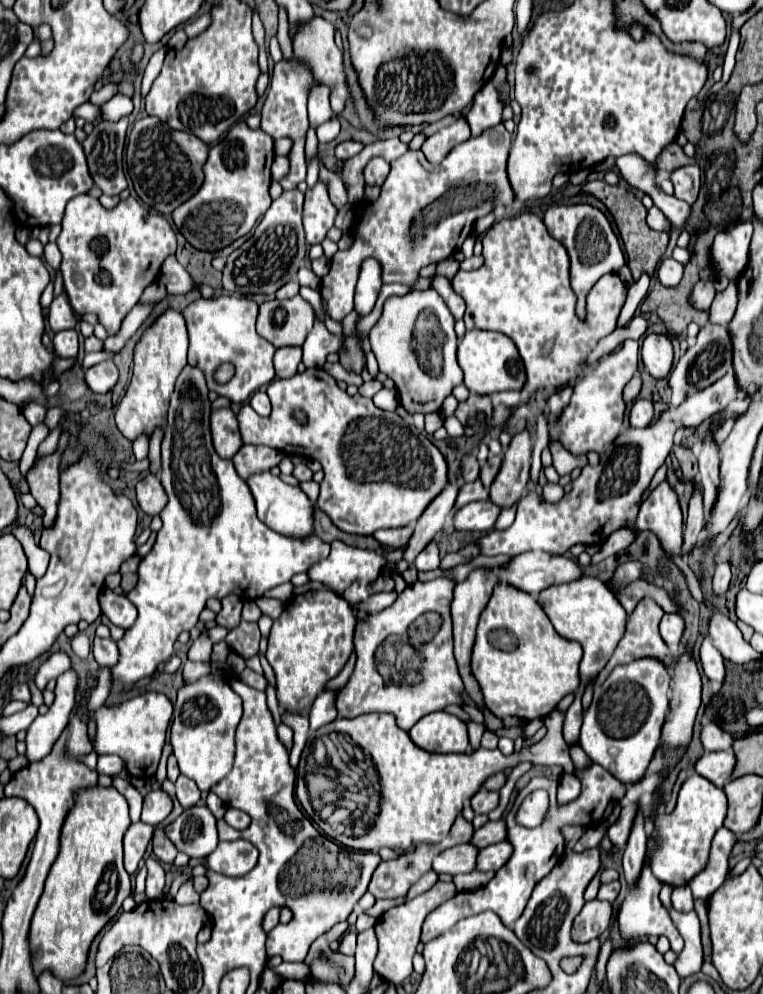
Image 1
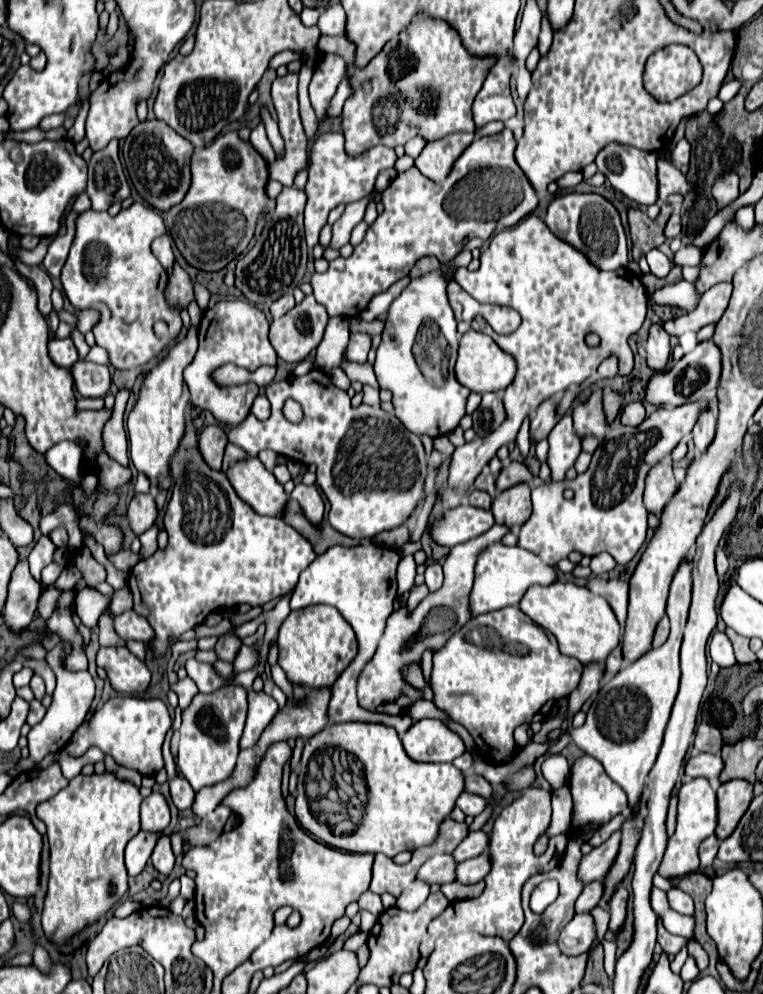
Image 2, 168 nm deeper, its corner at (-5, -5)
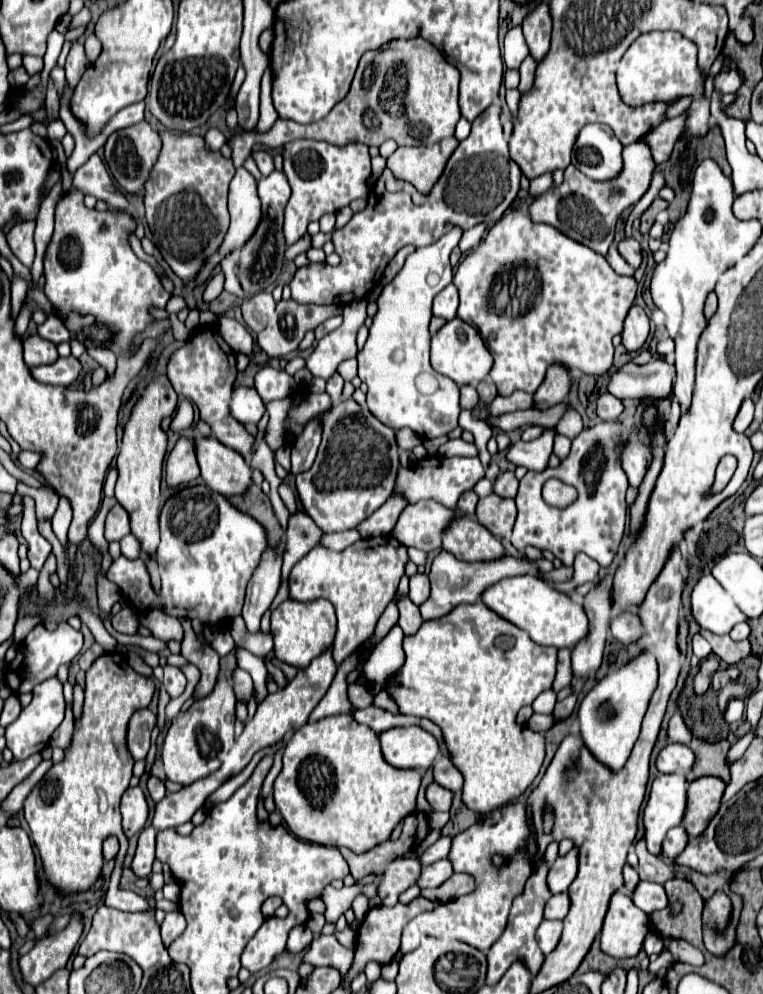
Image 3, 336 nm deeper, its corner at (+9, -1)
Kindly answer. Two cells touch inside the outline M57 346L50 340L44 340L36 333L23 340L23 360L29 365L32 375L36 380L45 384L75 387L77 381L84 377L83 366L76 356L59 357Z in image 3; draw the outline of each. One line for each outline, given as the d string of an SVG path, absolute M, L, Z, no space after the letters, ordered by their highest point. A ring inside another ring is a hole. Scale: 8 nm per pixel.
M36 333L23 340L23 360L29 367L53 364L59 359L57 346L50 340L44 340Z
M76 356L61 358L53 364L44 364L40 367L30 367L36 380L45 384L75 387L77 381L84 377L83 366Z

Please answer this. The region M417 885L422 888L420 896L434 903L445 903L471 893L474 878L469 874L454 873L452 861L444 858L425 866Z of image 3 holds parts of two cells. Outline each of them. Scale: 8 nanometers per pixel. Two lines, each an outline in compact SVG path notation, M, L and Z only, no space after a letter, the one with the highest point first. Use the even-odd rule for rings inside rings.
M448 858L438 860L437 863L425 866L421 871L421 877L417 885L422 889L438 888L444 882L447 882L454 874L452 861Z
M454 873L447 882L438 888L425 888L420 891L420 896L424 896L434 903L445 903L460 896L471 893L474 889L474 878L469 874Z

